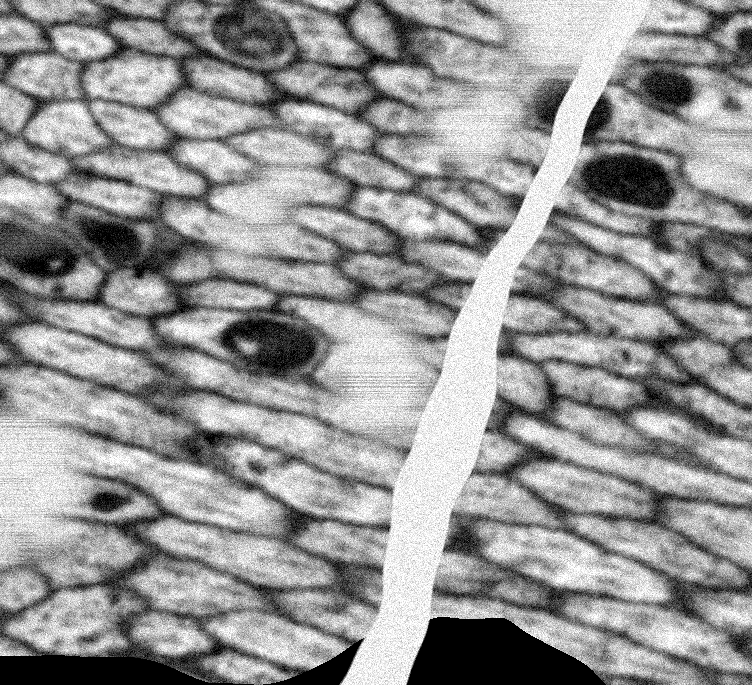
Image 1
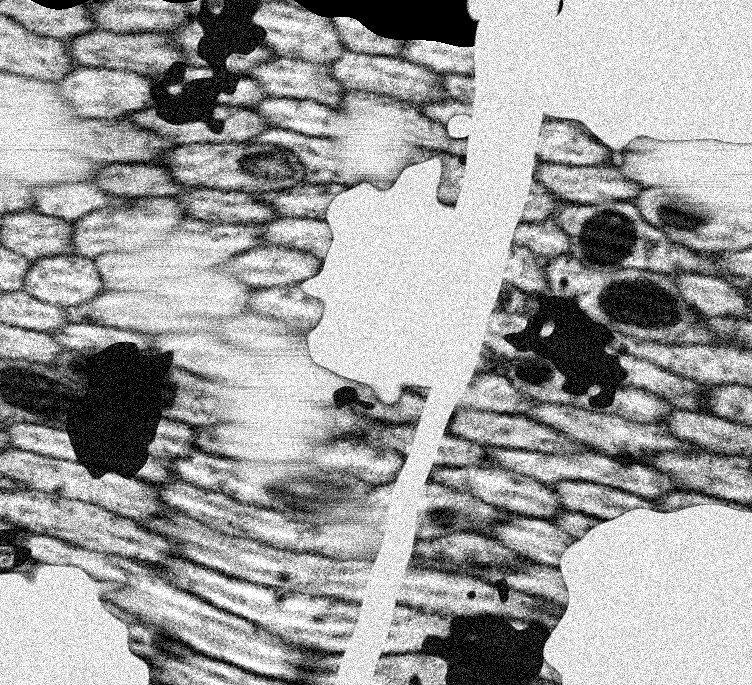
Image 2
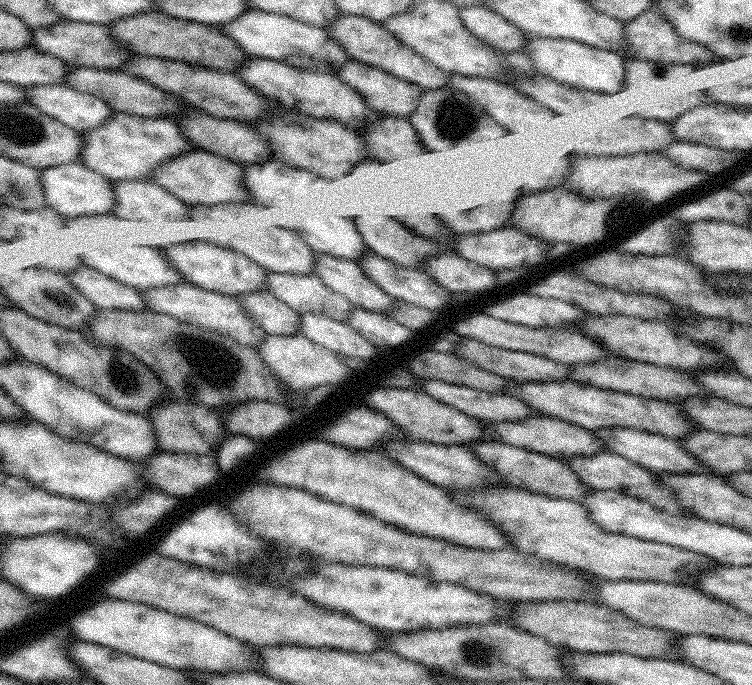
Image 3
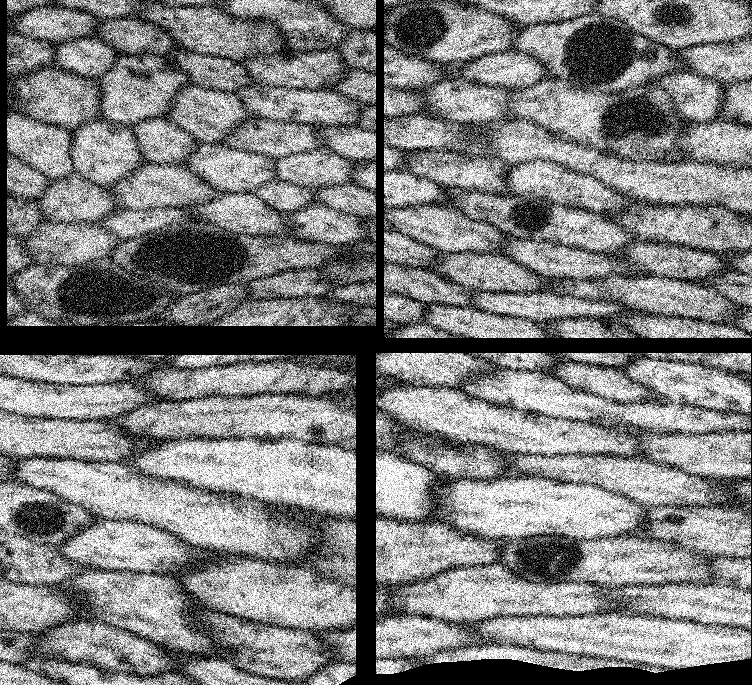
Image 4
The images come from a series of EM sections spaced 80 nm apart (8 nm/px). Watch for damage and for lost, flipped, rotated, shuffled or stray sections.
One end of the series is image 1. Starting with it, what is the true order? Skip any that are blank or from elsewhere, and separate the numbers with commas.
1, 2, 4, 3

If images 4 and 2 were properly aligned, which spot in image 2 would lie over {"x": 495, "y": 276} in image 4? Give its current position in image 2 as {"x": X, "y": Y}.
{"x": 479, "y": 427}

